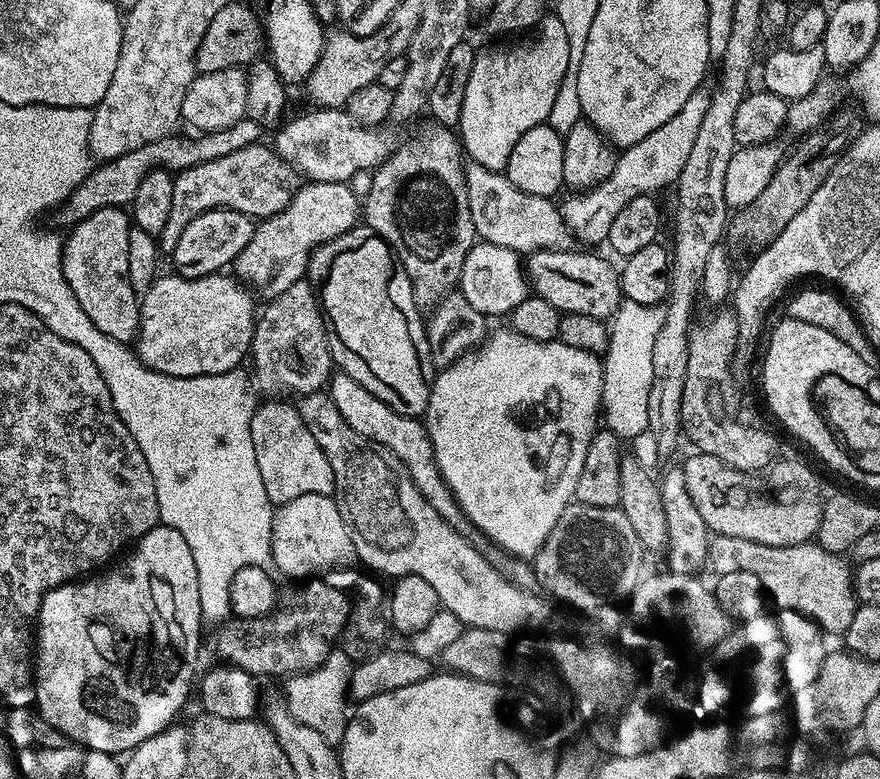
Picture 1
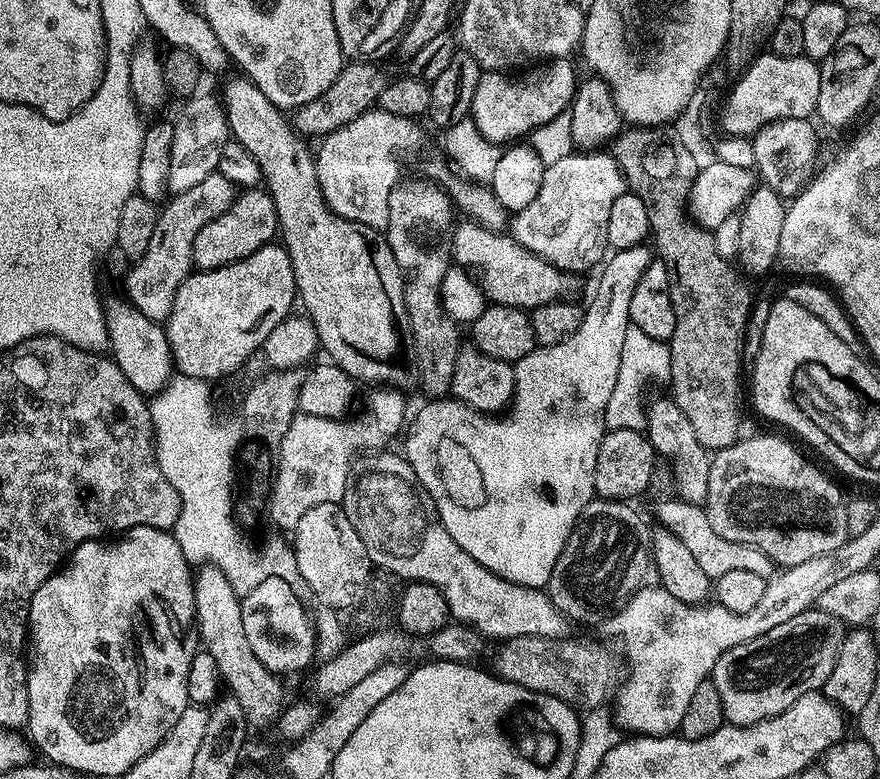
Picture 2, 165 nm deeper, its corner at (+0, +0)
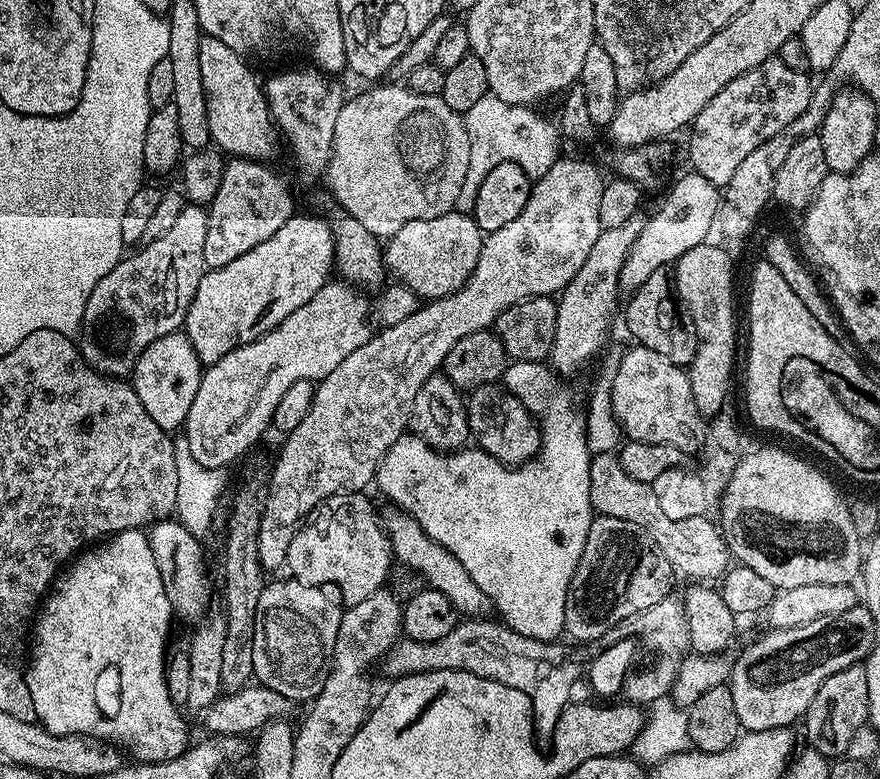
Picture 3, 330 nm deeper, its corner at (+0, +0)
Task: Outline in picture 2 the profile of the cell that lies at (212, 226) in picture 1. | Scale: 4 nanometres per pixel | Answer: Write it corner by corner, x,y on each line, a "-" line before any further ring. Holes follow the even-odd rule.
266,190
256,191
241,191
230,206
230,210
226,210
218,218
206,222
206,226
202,226
202,230
198,230
198,234
194,238
190,260
199,271
218,270
222,266
233,264
254,254
266,244
273,243
278,232
276,207
272,196

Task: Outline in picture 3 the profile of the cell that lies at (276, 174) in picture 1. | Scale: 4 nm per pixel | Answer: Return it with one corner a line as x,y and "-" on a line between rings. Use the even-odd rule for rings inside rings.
195,202
185,203
182,214
178,214
174,226
162,234
162,238
154,238
147,241
139,250
129,258
121,259
119,264
94,286
84,311
84,341
79,341
78,347
84,353
84,359
106,376
117,378
131,377
136,360
150,342
154,342
163,336
169,336
172,332
183,329
186,310
194,296
194,290
198,290
198,282
206,271
204,266
204,239
206,238
206,226
208,225
208,209

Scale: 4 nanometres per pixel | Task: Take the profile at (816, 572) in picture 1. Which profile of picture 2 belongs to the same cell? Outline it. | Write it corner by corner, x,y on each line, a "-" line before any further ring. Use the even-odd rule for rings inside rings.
664,498
659,502
661,504
656,508
659,523
678,538
682,538
686,550
690,550
698,566
702,566
702,571
708,575
709,581
715,582
729,570
750,570
765,578
773,575
774,563
771,558
762,554
762,550
758,550
754,544
730,542
730,538
722,538
722,534
716,533
714,526
710,526
707,511
701,505
691,504
679,498

